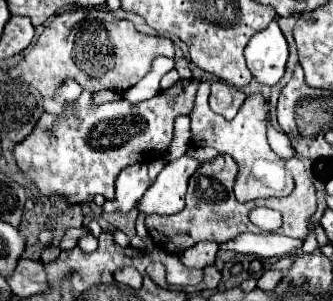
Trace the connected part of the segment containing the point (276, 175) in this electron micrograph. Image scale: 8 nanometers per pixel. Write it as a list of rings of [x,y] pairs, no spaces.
[[[202,81],[198,95],[196,95],[196,113],[190,115],[192,119],[192,141],[198,147],[214,147],[220,153],[230,155],[238,163],[238,175],[234,183],[234,195],[240,203],[260,199],[260,197],[286,197],[294,189],[292,173],[286,169],[286,159],[278,157],[266,139],[266,111],[270,109],[270,103],[254,93],[250,95],[244,105],[240,107],[238,115],[228,121],[214,113],[208,105],[210,97],[210,81]]]

